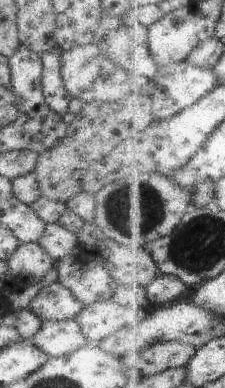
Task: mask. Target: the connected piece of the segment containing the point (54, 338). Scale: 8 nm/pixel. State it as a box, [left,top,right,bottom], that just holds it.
[30,320,90,358]

